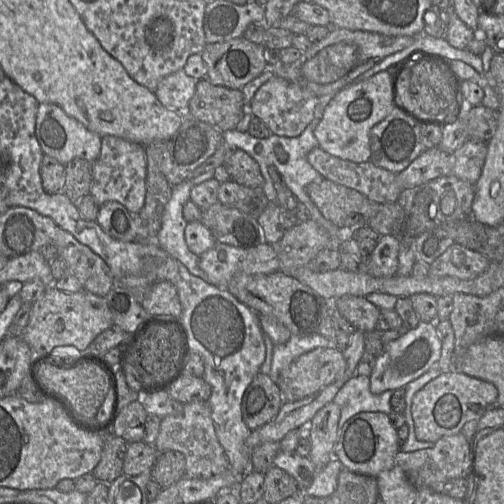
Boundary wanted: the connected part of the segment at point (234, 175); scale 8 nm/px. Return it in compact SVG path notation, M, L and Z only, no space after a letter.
M229 149L225 155L224 166L231 180L250 188L262 188L264 178L258 163L241 149Z

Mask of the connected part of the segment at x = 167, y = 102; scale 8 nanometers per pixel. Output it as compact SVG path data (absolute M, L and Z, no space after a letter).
M181 69L164 77L154 94L166 108L184 113L189 109L189 102L195 94L197 81Z

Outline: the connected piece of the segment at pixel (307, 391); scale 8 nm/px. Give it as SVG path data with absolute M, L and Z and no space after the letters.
M316 348L300 355L283 369L278 387L285 402L296 402L340 379L345 368L341 350Z

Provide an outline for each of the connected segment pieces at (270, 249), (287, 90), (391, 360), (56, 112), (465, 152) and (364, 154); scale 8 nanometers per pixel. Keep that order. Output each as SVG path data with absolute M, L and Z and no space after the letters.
M220 242L199 256L199 266L207 274L208 283L227 289L235 274L269 274L279 271L275 248L267 242L250 248Z
M274 75L255 93L249 104L252 117L262 120L272 134L282 137L297 137L314 118L314 110L319 97L290 81Z
M420 321L416 328L407 331L397 340L384 344L383 353L376 357L375 366L369 376L370 391L379 395L387 390L404 388L439 361L441 350L442 344L435 322Z
M39 103L35 134L43 153L55 158L63 165L77 158L94 163L101 153L102 137L88 130L56 104Z
M472 139L466 140L452 154L452 174L471 185L475 185L481 175L486 154L487 143Z
M386 70L339 90L329 101L314 130L318 147L355 163L370 161L370 130L392 109L392 76Z

